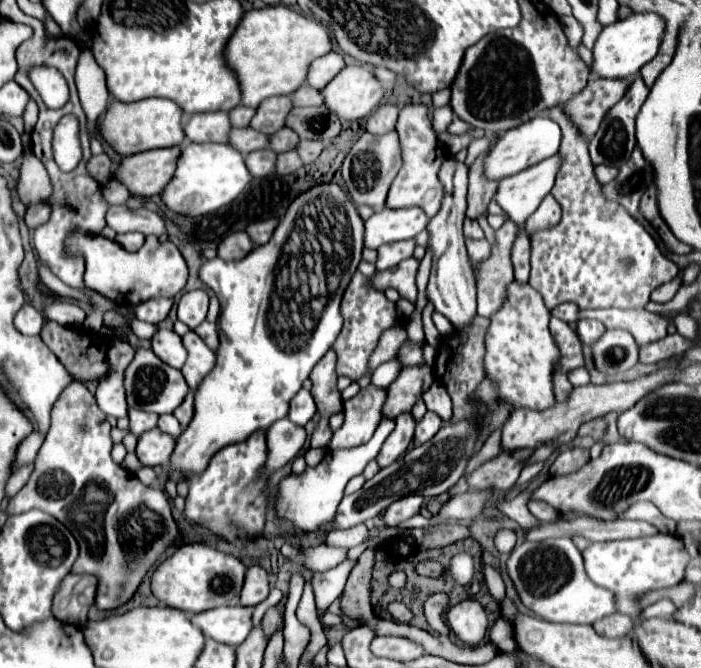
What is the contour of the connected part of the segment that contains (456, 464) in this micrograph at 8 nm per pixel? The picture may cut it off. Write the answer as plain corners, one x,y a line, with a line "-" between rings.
459,422
459,424
443,424
443,428
433,436
423,446
417,446
409,450
405,456
401,456
393,466
381,468
371,480
363,484
361,490
345,496
337,508
335,514
335,528
337,530
347,530
353,528
361,522
367,522
381,514
389,504
393,504
399,498
405,498
409,494
419,494
419,496
439,496
447,492
455,482
463,476
467,468
467,460
473,454
475,440
479,436
479,428
471,428
469,422

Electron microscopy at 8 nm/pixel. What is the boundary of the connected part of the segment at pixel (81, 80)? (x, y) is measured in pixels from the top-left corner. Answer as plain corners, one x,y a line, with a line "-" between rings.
87,48
81,50
81,58
77,62
75,84
77,84
79,100
81,100
81,106
87,114
89,126
93,128
97,118
107,110
109,90
105,86
103,70
99,68
99,64
95,62
93,54

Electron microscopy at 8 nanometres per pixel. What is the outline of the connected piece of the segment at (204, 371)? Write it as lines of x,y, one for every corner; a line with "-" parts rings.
189,330
183,336
183,346
187,348
189,356
187,356
187,364
181,368
181,372
183,372
183,378
187,380
189,388
197,390
199,384
203,382
203,378
215,368
217,354
211,348
207,348
193,330

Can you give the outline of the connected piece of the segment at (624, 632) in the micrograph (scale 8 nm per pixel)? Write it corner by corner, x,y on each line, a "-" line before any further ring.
615,614
609,618
597,620
593,628
597,634
605,638
623,638
623,636
629,636
629,632
633,630
633,618
625,614

